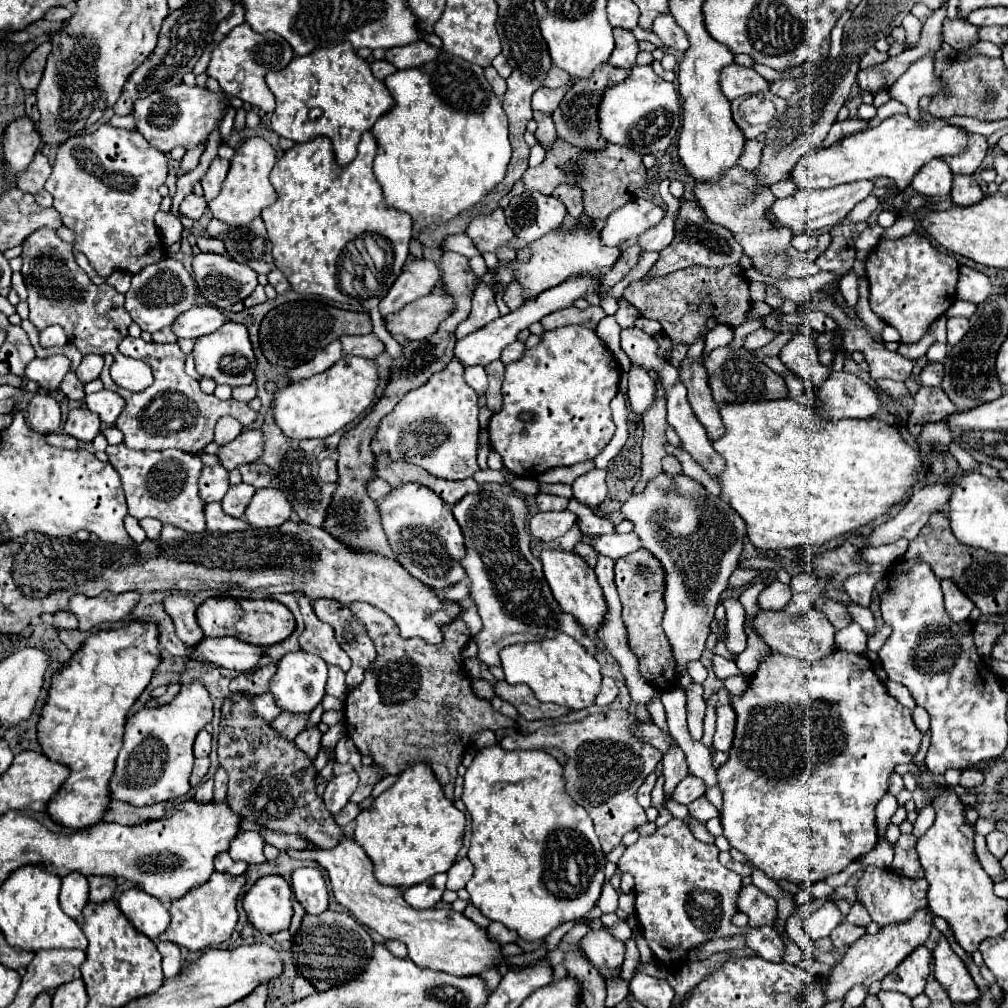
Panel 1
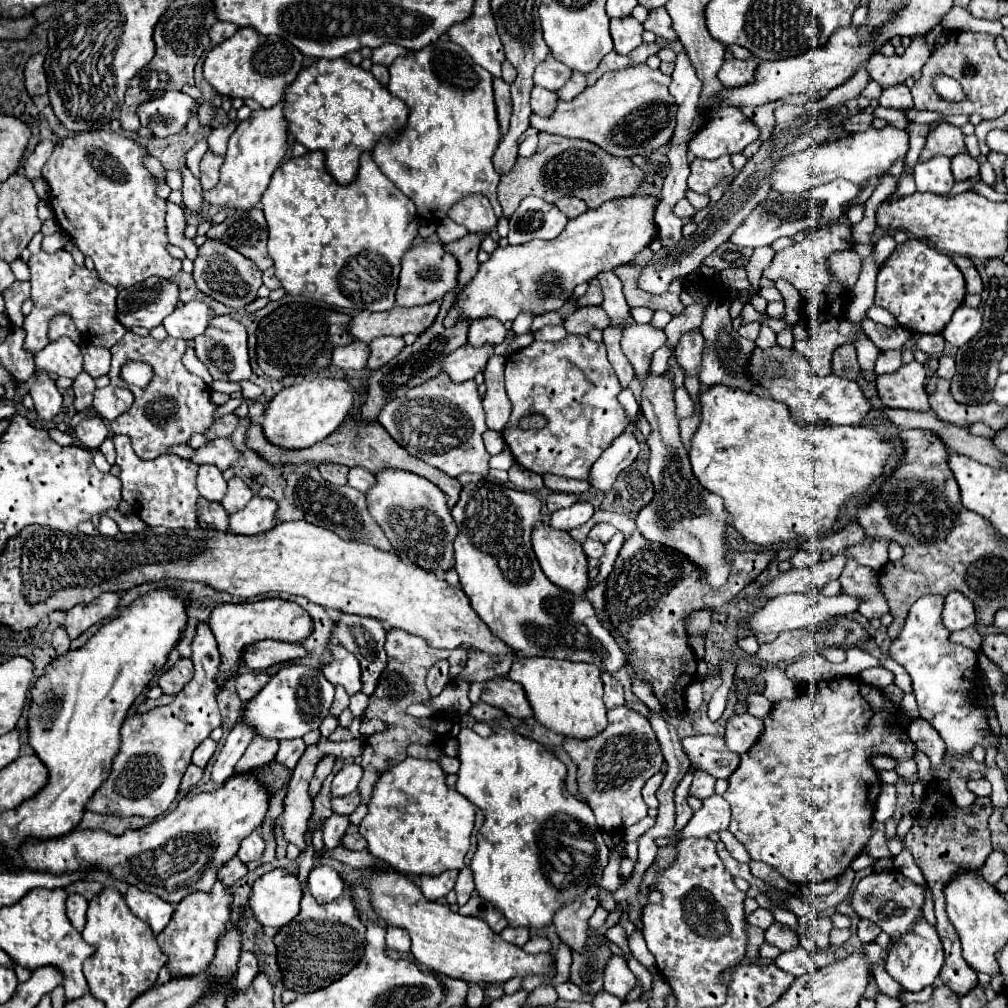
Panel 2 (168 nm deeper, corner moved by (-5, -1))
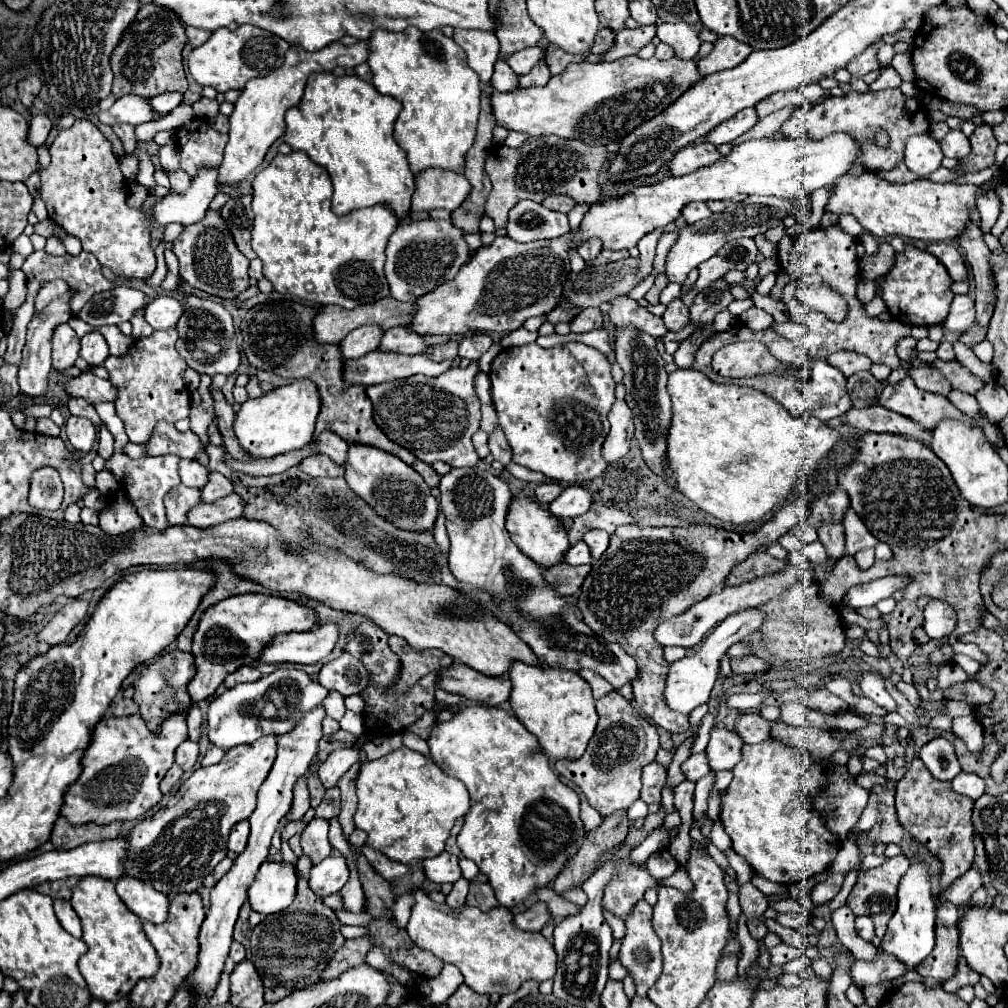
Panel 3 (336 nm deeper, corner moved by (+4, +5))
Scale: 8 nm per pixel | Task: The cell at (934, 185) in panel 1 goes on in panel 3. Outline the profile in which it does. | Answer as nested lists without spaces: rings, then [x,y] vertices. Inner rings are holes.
[[[924,133],[924,135],[914,135],[906,139],[906,151],[904,151],[904,161],[906,167],[918,175],[930,175],[936,171],[942,163],[942,149],[940,143]]]

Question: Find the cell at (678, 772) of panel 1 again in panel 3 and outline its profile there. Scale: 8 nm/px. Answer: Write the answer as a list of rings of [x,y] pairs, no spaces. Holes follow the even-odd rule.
[[[640,901],[634,911],[630,913],[630,917],[626,919],[626,937],[622,939],[622,947],[620,947],[620,963],[626,967],[626,971],[630,973],[630,977],[636,983],[636,995],[646,997],[648,989],[658,981],[660,973],[662,973],[662,953],[660,953],[660,941],[652,929],[652,907],[646,901]]]

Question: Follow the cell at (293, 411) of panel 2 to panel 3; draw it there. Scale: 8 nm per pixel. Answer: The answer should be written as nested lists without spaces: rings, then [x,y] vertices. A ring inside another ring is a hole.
[[[308,379],[292,381],[290,385],[278,387],[264,393],[262,397],[248,399],[242,403],[234,419],[234,433],[240,447],[252,459],[268,459],[308,445],[314,437],[314,425],[320,411],[320,399],[316,387]]]

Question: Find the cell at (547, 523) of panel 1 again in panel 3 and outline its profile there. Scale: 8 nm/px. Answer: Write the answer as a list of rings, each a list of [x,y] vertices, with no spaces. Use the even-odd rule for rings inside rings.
[[[568,485],[558,497],[554,503],[550,503],[550,511],[564,519],[564,517],[576,517],[576,515],[582,515],[590,509],[592,505],[592,495],[586,487],[582,485]]]

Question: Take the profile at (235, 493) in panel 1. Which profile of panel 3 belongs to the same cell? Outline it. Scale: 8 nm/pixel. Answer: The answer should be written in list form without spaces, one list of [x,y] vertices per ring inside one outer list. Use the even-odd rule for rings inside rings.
[[[210,473],[208,483],[200,491],[202,491],[202,501],[212,503],[216,499],[222,499],[222,497],[234,493],[234,485],[222,473]]]

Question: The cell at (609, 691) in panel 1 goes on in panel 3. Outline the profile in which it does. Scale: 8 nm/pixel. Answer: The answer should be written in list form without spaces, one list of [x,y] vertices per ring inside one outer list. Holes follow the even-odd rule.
[[[582,669],[582,671],[580,671],[580,677],[582,677],[584,681],[588,681],[588,685],[592,687],[594,699],[600,699],[600,697],[604,697],[604,695],[608,695],[608,693],[612,691],[612,685],[606,683],[602,677],[598,677],[598,673],[594,673],[594,671],[590,671],[590,669]]]

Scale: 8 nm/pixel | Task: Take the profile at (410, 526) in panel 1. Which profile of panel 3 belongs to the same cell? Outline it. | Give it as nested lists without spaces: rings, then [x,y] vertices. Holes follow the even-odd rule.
[[[350,443],[350,453],[344,465],[344,479],[348,487],[362,497],[372,509],[392,521],[400,529],[410,531],[432,531],[438,515],[438,501],[430,495],[430,487],[410,465],[400,461],[396,455],[390,455],[378,447]]]

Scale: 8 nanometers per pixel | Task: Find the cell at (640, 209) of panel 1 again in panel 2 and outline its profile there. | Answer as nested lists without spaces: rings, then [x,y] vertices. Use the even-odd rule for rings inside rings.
[[[681,199],[677,205],[675,205],[675,215],[681,217],[681,219],[687,219],[687,217],[693,217],[697,213],[697,209],[687,201],[687,199]]]

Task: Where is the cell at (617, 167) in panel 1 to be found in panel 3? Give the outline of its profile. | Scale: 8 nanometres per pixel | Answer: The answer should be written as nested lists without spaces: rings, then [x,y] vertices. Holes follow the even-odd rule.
[[[554,135],[528,137],[522,147],[510,149],[492,145],[484,169],[492,181],[492,191],[486,201],[486,213],[494,219],[496,227],[506,227],[508,211],[516,201],[530,199],[542,203],[552,193],[568,195],[578,203],[596,203],[600,197],[600,173],[608,151],[604,147],[586,145],[582,141],[560,139]]]

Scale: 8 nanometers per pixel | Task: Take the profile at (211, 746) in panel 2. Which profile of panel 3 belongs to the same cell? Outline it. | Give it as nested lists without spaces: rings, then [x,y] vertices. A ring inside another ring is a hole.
[[[184,741],[178,749],[176,749],[176,755],[174,755],[174,761],[184,769],[188,771],[198,759],[198,743],[196,741]]]

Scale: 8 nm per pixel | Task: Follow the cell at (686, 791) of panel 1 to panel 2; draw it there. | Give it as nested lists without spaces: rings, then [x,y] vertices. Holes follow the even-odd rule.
[[[697,771],[695,779],[691,783],[689,795],[697,797],[697,799],[707,799],[713,795],[713,789],[715,789],[715,779],[711,775],[707,775],[705,771]]]

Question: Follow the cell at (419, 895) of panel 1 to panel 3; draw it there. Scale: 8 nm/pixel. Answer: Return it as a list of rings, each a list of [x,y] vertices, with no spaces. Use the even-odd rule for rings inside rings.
[[[446,851],[438,857],[426,859],[424,861],[424,871],[426,871],[426,877],[434,883],[456,883],[462,877],[458,857],[450,855]]]

